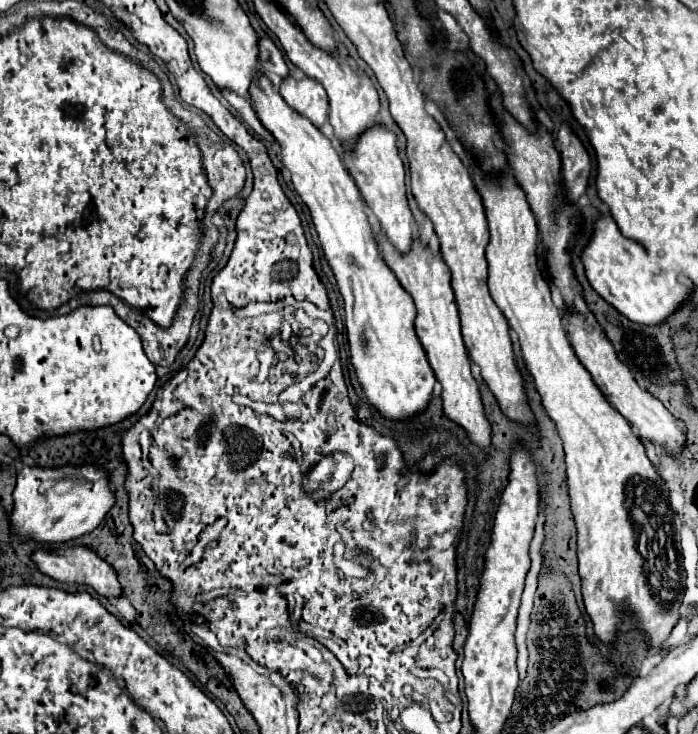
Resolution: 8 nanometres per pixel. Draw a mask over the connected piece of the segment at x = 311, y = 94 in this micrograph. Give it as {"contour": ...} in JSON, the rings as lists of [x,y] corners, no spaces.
{"contour":[[[288,76],[288,80],[280,84],[280,94],[290,108],[308,118],[316,128],[322,128],[324,122],[328,120],[330,102],[326,90],[316,80],[312,78],[296,80]]]}

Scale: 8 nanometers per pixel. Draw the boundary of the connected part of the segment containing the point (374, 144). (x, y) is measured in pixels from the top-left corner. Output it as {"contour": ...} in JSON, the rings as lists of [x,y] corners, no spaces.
{"contour":[[[376,124],[374,128],[366,130],[354,152],[344,156],[344,162],[348,166],[348,172],[352,174],[356,186],[360,188],[360,194],[368,206],[370,212],[374,212],[376,220],[380,222],[382,232],[390,240],[390,244],[400,252],[408,254],[412,250],[412,238],[416,236],[414,232],[414,216],[408,206],[406,198],[406,186],[404,186],[404,164],[398,156],[396,148],[396,136],[384,128],[384,124]]]}

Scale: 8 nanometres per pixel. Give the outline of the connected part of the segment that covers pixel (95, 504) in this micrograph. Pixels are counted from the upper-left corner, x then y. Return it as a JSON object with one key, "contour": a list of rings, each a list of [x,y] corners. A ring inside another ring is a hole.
{"contour":[[[24,464],[16,474],[12,496],[14,508],[10,514],[10,532],[20,540],[46,544],[64,544],[92,532],[114,504],[114,494],[108,488],[106,474],[94,466],[40,468]],[[42,482],[52,482],[46,492],[40,492]]]}

